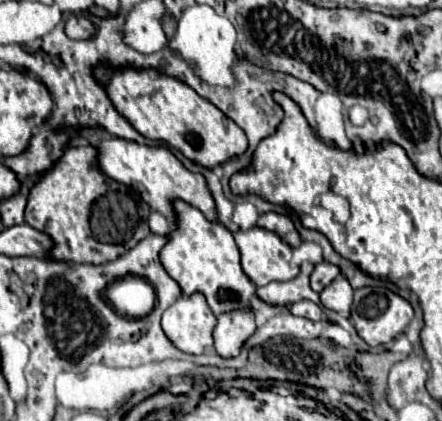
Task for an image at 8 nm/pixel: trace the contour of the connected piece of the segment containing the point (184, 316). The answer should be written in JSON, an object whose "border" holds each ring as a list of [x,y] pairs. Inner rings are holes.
{"border":[[[203,294],[191,298],[181,296],[173,302],[161,320],[165,336],[173,346],[187,354],[207,354],[213,348],[213,328],[217,324],[215,314],[207,306]]]}

